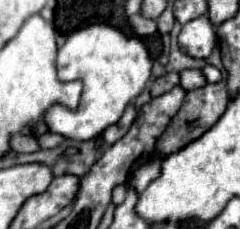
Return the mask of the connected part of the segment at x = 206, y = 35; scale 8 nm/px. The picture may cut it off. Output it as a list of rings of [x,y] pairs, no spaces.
[[[199,16],[187,22],[179,34],[181,52],[193,58],[207,58],[213,52],[215,44],[217,44],[217,36],[213,24],[209,22],[209,16]]]

